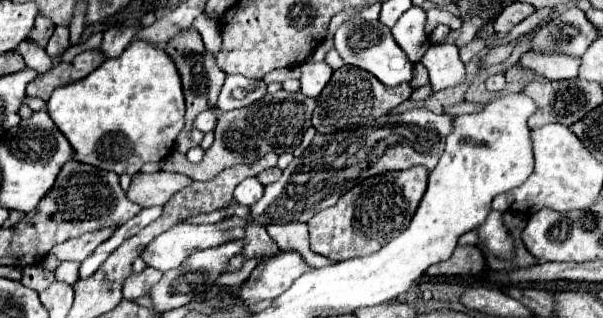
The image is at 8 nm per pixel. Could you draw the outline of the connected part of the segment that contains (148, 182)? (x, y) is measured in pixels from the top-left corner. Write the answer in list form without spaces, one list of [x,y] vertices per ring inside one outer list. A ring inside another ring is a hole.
[[[156,172],[156,174],[138,174],[132,176],[132,184],[128,188],[128,198],[142,208],[148,206],[164,206],[176,192],[184,186],[190,186],[192,178],[176,172]]]

